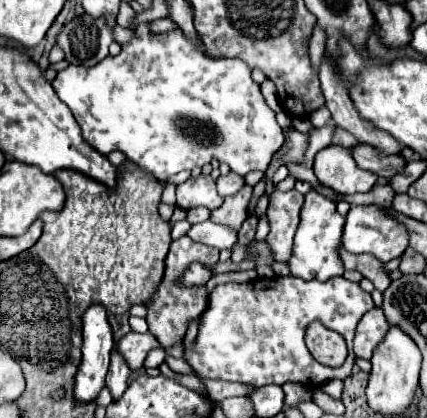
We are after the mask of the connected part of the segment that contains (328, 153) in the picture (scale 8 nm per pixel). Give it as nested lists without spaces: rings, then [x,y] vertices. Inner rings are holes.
[[[329,145],[315,155],[313,171],[319,183],[335,189],[337,193],[367,193],[375,185],[375,175],[359,169],[349,149]]]

